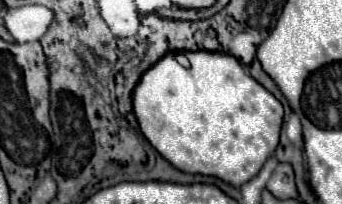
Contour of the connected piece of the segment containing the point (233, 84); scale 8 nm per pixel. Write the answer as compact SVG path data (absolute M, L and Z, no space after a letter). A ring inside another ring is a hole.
M205 49L185 55L189 59L189 67L161 57L141 75L139 85L135 85L131 93L133 113L139 121L139 129L161 153L161 157L165 157L179 171L219 177L225 183L239 187L257 175L261 165L279 145L283 105L261 83L247 75L243 65L239 65L233 55L207 53Z

